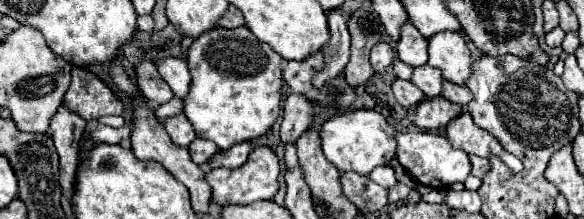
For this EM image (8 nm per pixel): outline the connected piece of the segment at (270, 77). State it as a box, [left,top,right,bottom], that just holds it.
[184,27,282,149]

